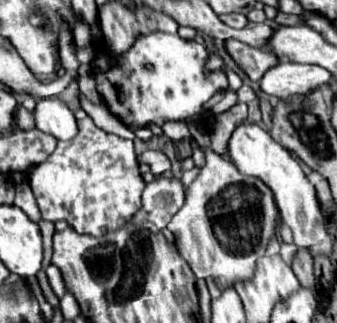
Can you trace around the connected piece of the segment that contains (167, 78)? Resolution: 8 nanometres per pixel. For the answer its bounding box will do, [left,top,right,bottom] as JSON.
[92,32,228,132]

